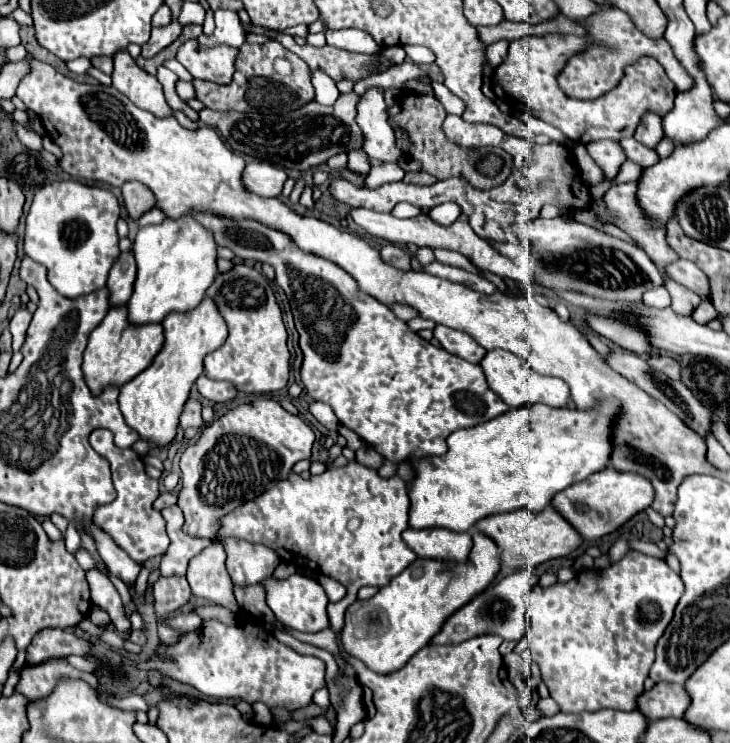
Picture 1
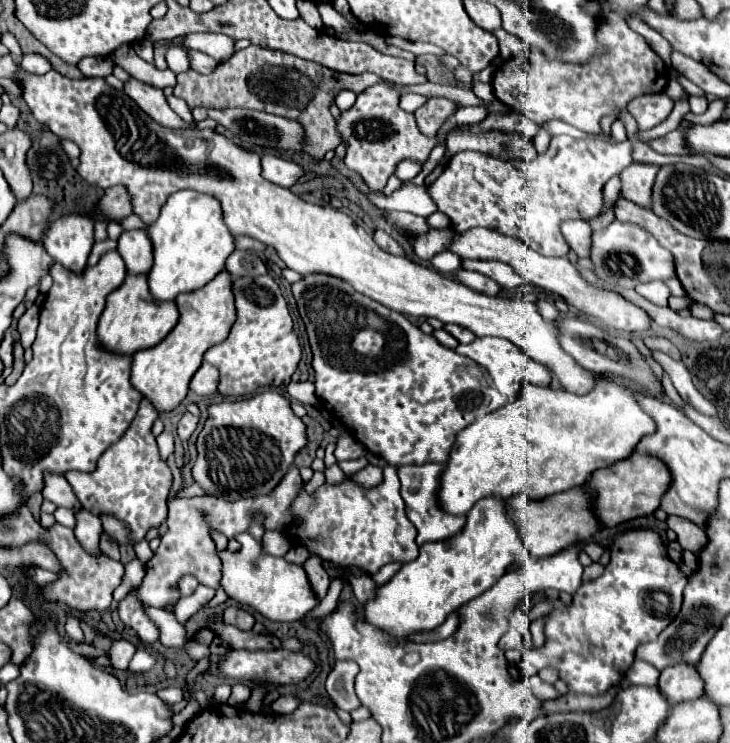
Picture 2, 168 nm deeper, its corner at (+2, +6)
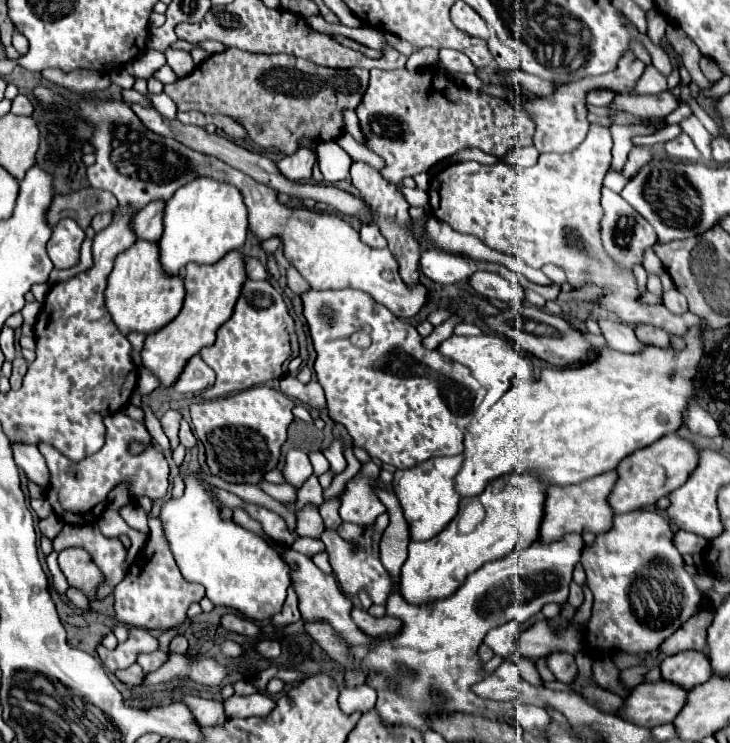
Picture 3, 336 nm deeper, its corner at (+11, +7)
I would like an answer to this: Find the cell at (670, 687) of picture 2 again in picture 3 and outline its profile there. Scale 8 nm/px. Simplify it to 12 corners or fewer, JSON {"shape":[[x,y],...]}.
{"shape":[[682,651],[660,663],[664,681],[686,691],[712,677],[704,651]]}

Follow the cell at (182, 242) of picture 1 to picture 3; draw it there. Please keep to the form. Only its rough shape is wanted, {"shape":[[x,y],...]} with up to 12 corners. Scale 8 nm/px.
{"shape":[[198,177],[164,207],[168,277],[244,245],[234,185]]}

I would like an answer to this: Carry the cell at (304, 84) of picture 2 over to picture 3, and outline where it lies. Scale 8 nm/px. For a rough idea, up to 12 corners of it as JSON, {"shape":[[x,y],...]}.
{"shape":[[240,49],[164,85],[260,147],[342,135],[366,69]]}

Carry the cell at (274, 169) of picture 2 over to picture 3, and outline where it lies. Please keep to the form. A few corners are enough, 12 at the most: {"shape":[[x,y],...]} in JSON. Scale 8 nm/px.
{"shape":[[298,149],[276,163],[290,181],[312,175],[316,151]]}

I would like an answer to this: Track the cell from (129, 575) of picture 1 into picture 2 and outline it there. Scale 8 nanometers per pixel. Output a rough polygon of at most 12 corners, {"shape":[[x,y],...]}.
{"shape":[[45,470],[43,498],[57,506],[81,508],[61,474]]}

